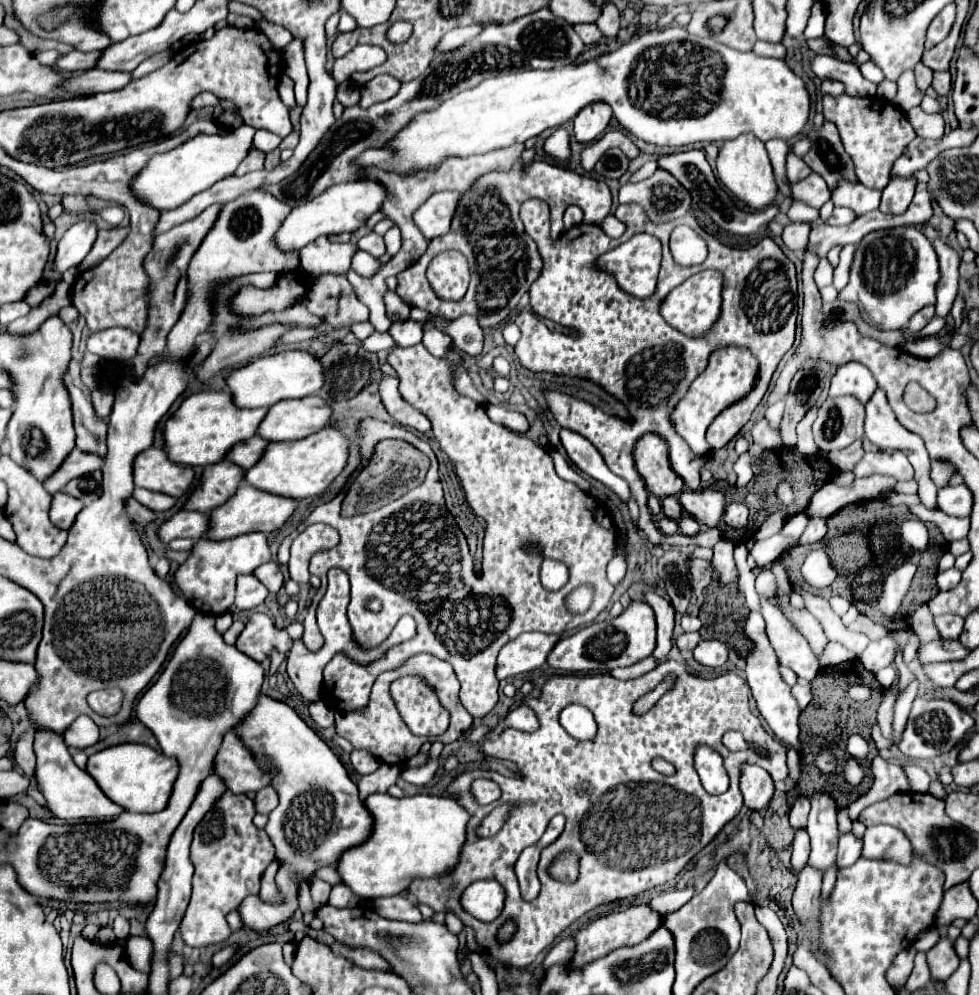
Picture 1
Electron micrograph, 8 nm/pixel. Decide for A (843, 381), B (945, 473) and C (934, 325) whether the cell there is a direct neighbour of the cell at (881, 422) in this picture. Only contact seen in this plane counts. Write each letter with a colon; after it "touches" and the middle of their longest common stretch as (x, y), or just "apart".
A: touches (870, 396)
B: touches (930, 468)
C: apart

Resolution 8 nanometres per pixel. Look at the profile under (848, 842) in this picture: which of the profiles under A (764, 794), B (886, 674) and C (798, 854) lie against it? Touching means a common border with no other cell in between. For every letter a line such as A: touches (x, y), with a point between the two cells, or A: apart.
A: apart
B: apart
C: apart

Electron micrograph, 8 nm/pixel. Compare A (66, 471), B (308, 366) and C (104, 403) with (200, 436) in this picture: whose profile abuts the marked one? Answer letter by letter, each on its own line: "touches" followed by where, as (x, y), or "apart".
A: apart
B: touches (241, 407)
C: apart

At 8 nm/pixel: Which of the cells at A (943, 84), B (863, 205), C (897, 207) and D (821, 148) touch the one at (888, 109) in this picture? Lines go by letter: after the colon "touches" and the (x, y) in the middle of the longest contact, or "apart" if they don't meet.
A: apart
B: touches (868, 187)
C: touches (887, 183)
D: touches (844, 148)

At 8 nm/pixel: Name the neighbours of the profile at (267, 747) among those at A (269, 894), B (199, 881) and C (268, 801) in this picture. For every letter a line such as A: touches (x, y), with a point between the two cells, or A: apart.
A: touches (276, 886)
B: touches (271, 842)
C: touches (277, 796)

